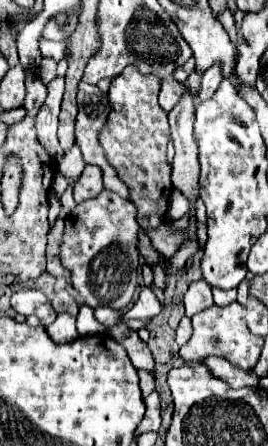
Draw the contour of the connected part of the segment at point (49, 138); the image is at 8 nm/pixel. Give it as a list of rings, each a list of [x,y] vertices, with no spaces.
[[[55,78],[53,82],[47,84],[47,88],[49,88],[47,100],[35,118],[37,138],[39,138],[41,146],[47,150],[47,154],[51,154],[53,160],[61,160],[63,150],[57,140],[57,122],[59,122],[59,106],[61,106],[63,90],[65,90],[65,80]]]

